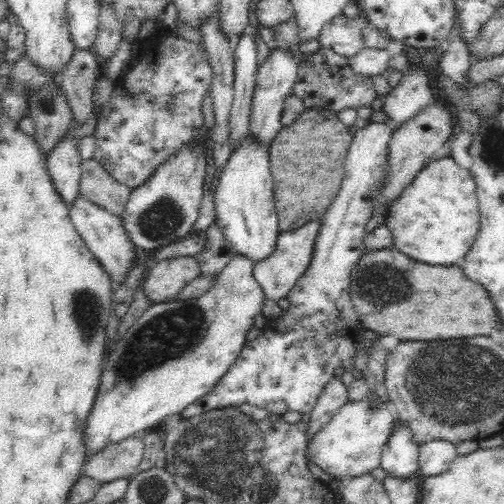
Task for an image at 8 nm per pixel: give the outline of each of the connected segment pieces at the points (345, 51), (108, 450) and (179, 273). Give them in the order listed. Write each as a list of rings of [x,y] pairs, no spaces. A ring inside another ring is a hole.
[[[344,13],[327,20],[320,29],[317,39],[323,47],[328,47],[346,58],[354,56],[365,47],[357,19],[350,18]]]
[[[138,436],[108,444],[88,458],[86,475],[102,483],[116,478],[127,479],[139,470],[143,448]]]
[[[175,256],[150,266],[141,282],[144,296],[151,303],[178,297],[180,291],[201,273],[193,256]]]

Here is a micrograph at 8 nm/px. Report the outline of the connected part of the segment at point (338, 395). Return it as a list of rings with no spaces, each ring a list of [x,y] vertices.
[[[333,378],[326,384],[324,390],[320,393],[318,400],[309,410],[306,430],[308,439],[313,434],[316,434],[321,428],[324,428],[346,401],[348,401],[347,389],[342,384],[341,378]]]

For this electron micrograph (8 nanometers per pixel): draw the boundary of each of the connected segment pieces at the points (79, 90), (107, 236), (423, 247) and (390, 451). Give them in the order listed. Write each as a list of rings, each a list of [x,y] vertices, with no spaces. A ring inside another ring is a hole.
[[[76,47],[61,68],[60,87],[67,97],[78,127],[85,123],[93,109],[92,95],[99,72],[98,63],[98,54],[92,48]]]
[[[78,193],[69,206],[69,216],[75,230],[82,236],[94,257],[104,265],[110,273],[110,282],[114,287],[120,284],[129,271],[130,260],[135,260],[135,245],[126,235],[121,218],[114,213],[99,207],[94,201],[88,200],[82,193]]]
[[[440,158],[420,169],[403,191],[390,202],[385,226],[390,228],[394,237],[393,247],[410,258],[432,264],[432,266],[454,266],[460,258],[468,254],[478,231],[481,228],[481,215],[475,180],[471,171],[460,167],[454,158]]]
[[[394,414],[389,439],[381,452],[380,466],[390,475],[402,478],[418,476],[419,445],[412,437],[412,429]]]

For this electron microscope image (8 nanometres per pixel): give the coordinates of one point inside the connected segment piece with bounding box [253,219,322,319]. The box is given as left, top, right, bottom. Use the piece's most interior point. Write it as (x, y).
(277, 273)

